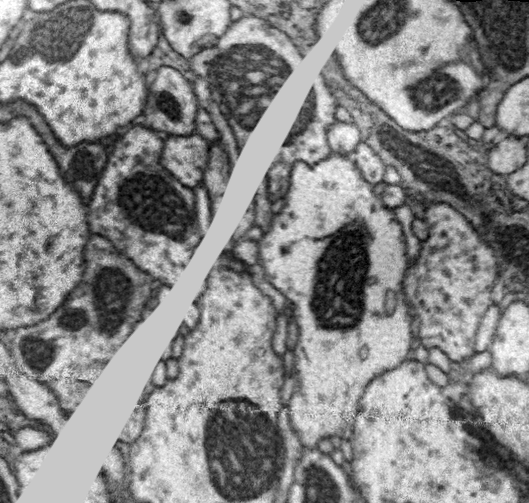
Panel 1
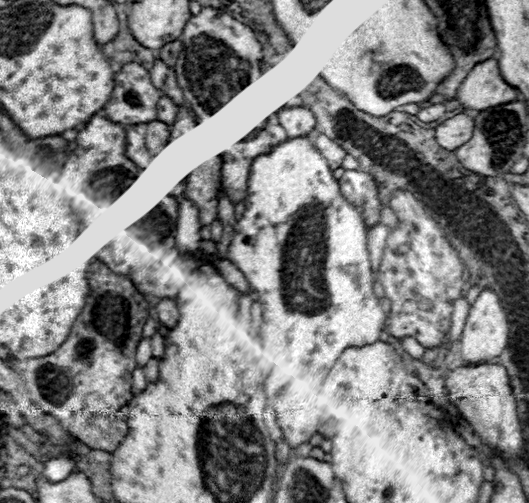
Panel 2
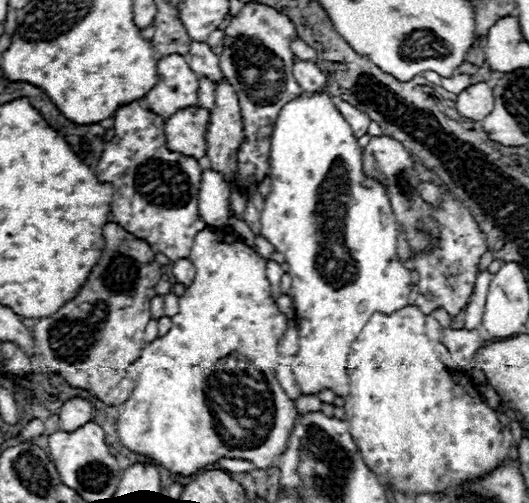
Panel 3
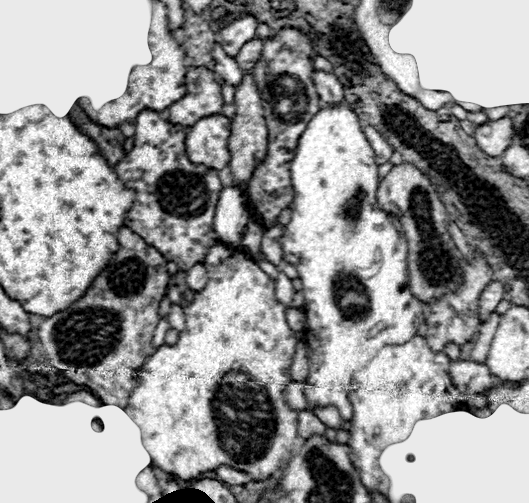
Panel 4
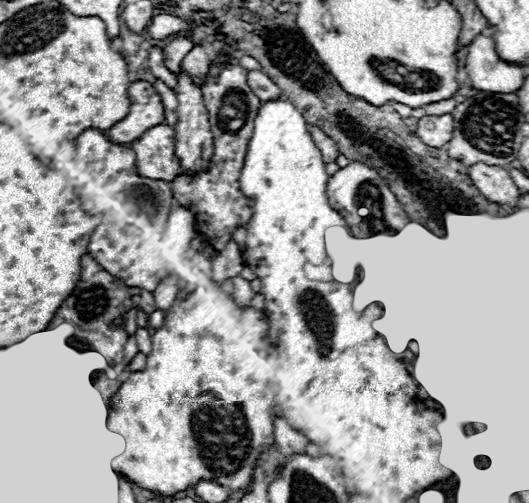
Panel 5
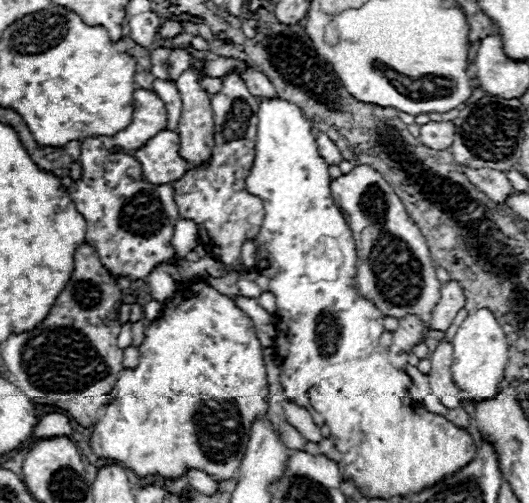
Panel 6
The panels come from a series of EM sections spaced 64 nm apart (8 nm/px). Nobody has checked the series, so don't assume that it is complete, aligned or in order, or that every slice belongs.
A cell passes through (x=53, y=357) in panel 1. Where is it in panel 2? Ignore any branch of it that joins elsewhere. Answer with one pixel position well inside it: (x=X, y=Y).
(x=83, y=386)

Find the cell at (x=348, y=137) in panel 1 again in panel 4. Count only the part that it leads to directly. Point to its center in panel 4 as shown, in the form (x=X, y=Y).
(x=331, y=92)

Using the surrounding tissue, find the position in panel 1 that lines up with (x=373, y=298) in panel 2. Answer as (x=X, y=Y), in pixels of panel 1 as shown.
(x=405, y=313)

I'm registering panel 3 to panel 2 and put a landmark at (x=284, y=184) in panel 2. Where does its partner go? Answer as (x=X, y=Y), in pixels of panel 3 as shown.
(x=306, y=147)

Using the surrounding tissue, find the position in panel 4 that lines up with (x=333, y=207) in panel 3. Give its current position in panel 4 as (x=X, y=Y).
(x=349, y=229)

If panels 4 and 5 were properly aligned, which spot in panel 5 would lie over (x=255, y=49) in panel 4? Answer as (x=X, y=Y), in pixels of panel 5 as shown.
(x=195, y=59)

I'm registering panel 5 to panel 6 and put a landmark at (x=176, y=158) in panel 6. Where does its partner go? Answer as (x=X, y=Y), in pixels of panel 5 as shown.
(x=171, y=153)

